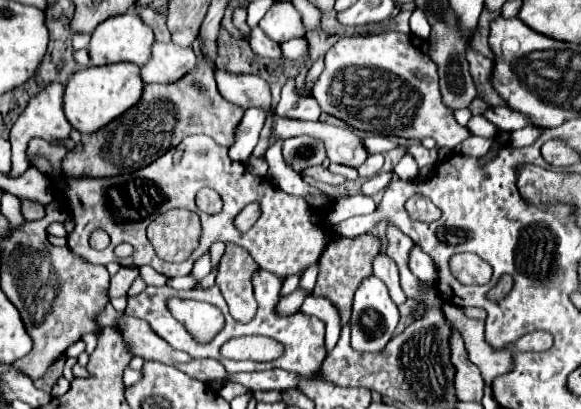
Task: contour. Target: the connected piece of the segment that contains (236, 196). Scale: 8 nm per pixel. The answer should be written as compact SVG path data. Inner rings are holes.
M205 134L203 136L187 136L177 148L165 152L153 164L149 164L141 170L129 172L129 174L119 174L119 176L107 176L107 178L77 176L77 178L71 178L61 170L57 172L57 168L53 168L45 156L33 156L31 166L41 170L41 174L45 174L51 180L51 188L61 194L63 206L67 208L67 212L71 214L71 218L75 222L75 228L67 236L69 248L93 264L109 264L111 250L113 250L113 246L117 246L113 242L127 242L135 248L135 252L129 258L123 258L123 260L117 258L117 262L121 262L123 266L141 268L147 264L167 278L185 276L191 272L193 262L203 252L207 252L215 240L221 240L221 242L241 244L245 250L251 252L253 260L259 264L260 268L286 279L309 268L315 260L319 260L323 246L327 246L327 242L329 242L329 232L323 226L313 226L309 222L311 212L309 212L309 206L305 204L305 200L301 200L299 196L289 196L287 192L281 192L267 178L249 176L249 172L245 172L245 166L241 162L231 162L227 156L227 150ZM175 152L183 152L183 156L177 164L173 162ZM205 186L217 190L219 196L223 198L223 210L219 214L209 216L195 206L195 194ZM249 202L259 202L261 216L253 224L251 230L239 232L235 228L235 216ZM169 208L185 208L185 210L197 212L197 214L201 214L201 220L203 220L203 240L199 242L197 250L185 262L179 262L179 264L169 264L169 262L161 260L145 236L145 228L155 218L155 214L163 214ZM95 228L103 228L111 236L109 248L105 248L101 252L93 250L87 240L87 236Z

